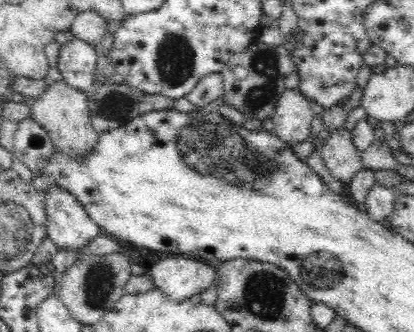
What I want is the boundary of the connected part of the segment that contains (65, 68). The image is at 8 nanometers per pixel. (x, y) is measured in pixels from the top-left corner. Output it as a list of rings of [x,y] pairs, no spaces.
[[[73,38],[59,45],[57,69],[67,86],[81,92],[88,92],[93,85],[96,71],[96,52],[91,44]]]

